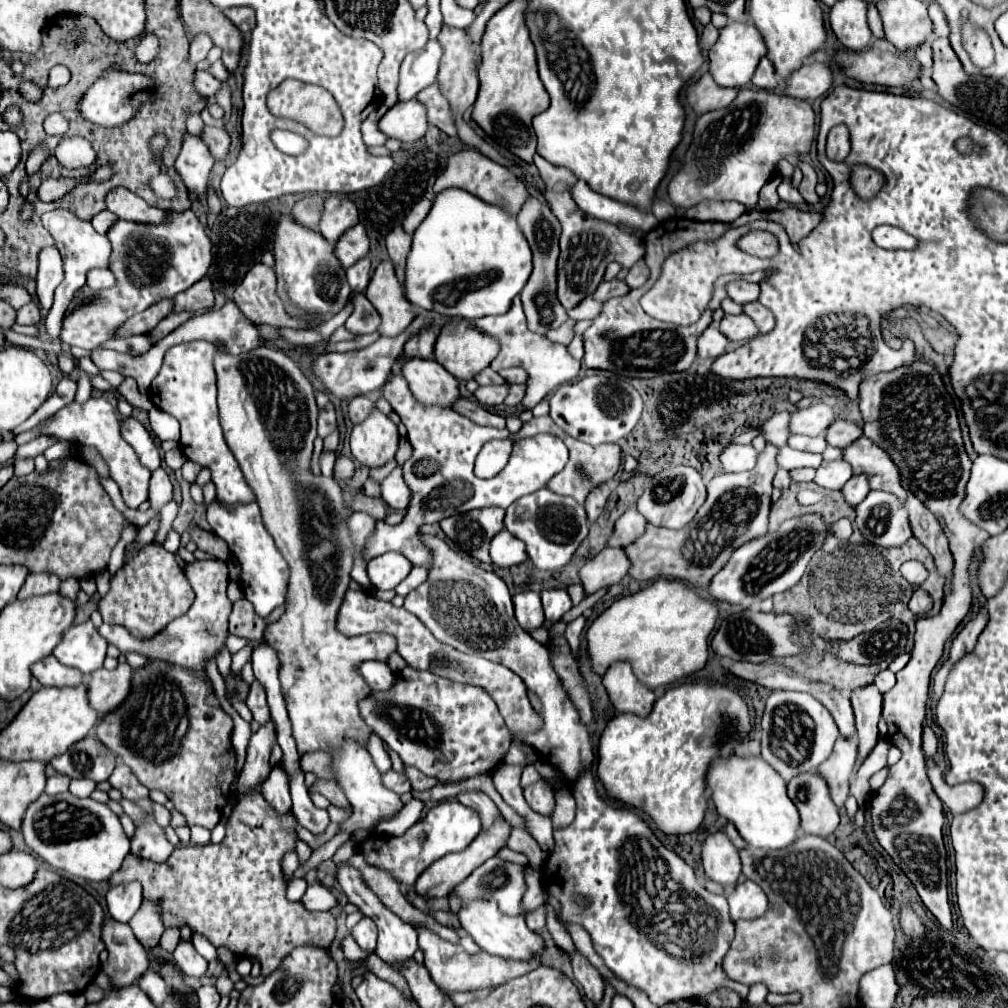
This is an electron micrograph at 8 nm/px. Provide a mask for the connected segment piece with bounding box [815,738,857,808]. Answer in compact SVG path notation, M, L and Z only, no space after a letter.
M839 738L835 742L833 754L815 770L829 786L833 802L841 808L849 796L849 778L857 758L857 742Z

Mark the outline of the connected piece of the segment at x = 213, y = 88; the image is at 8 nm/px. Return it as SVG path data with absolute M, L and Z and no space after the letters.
M195 70L195 90L201 96L213 96L219 90L221 82L217 78L213 78L209 72L205 70Z

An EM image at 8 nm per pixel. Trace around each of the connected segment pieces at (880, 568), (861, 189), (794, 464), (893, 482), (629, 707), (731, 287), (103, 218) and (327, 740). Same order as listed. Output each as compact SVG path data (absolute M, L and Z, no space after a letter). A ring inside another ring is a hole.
M855 532L855 536L857 538L851 538L849 542L835 542L833 536L827 536L823 542L823 548L809 562L809 568L803 574L803 578L787 592L773 596L773 612L775 614L791 614L795 618L797 616L809 618L813 634L821 636L823 640L851 640L861 632L873 630L885 618L905 618L907 624L913 626L915 616L909 612L907 602L909 602L911 594L917 590L917 586L909 584L901 576L899 566L907 560L919 560L929 570L929 578L925 580L925 592L929 592L929 596L933 598L931 616L939 614L939 608L943 604L943 578L939 578L935 574L935 562L931 558L931 554L927 554L927 550L923 550L923 546L919 546L919 542L915 542L915 538L909 538L909 542L905 542L905 546L901 546L901 548L887 550L887 548L877 548L877 546L865 544L865 540L861 540L857 532Z
M855 166L851 174L851 184L861 198L871 198L873 194L877 194L879 186L883 186L883 176L867 166Z
M783 446L777 454L777 462L780 469L791 471L797 468L817 468L821 464L821 454L809 454L809 452L799 452L791 450L789 446Z
M861 436L851 446L843 448L843 460L851 464L855 476L865 474L869 478L871 490L883 490L905 498L907 492L899 482L899 470L895 470L891 458L887 458L887 454L883 454L869 438Z
M629 662L613 664L603 676L603 686L617 712L635 714L641 718L651 714L655 694L635 678Z
M733 280L725 286L725 290L727 290L727 296L737 304L747 304L751 300L757 300L759 296L759 286L745 280Z
M99 212L99 214L95 214L95 216L91 218L91 226L93 226L97 232L101 232L101 234L107 234L107 230L111 228L111 224L113 224L115 220L117 220L117 218L115 218L113 214Z
M261 346L241 356L217 352L215 372L219 386L219 416L227 446L237 458L247 484L255 492L265 528L269 530L275 546L289 564L285 614L277 622L267 626L265 642L277 650L281 690L287 704L287 714L291 720L291 732L297 744L299 758L307 752L317 750L333 752L347 738L353 738L355 742L365 746L373 730L363 722L357 704L361 698L367 698L371 694L371 688L359 674L359 662L387 662L389 654L397 650L397 640L385 632L347 638L335 626L339 606L343 604L345 592L349 590L353 568L353 544L351 532L347 528L347 518L351 516L351 510L345 504L343 492L333 478L309 474L313 440L317 436L317 404L313 398L313 384L285 352L269 346Z

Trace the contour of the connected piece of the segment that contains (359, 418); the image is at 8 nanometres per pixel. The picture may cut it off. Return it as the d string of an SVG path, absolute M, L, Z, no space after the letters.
M357 396L349 404L349 418L353 424L359 424L371 414L371 410L373 410L373 402L367 396Z

